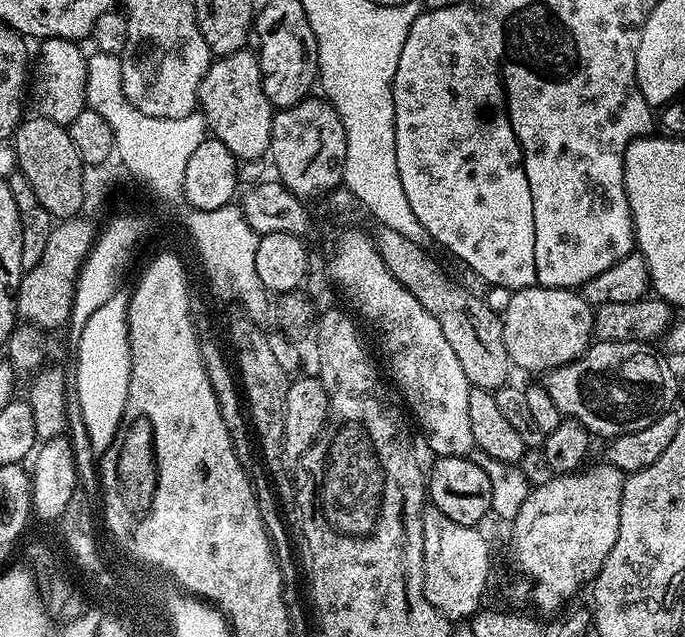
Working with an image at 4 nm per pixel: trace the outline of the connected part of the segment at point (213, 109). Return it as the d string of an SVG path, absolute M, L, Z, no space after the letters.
M241 50L230 54L229 56L221 56L213 59L212 65L206 70L206 74L202 78L202 86L200 87L200 98L198 101L199 111L202 113L204 123L207 131L211 133L215 139L222 142L222 146L226 146L226 150L230 150L230 154L234 154L237 161L244 162L244 160L256 160L259 156L267 157L269 155L272 146L272 118L274 115L274 109L272 104L266 98L266 94L262 90L262 78L260 77L260 57L255 51L248 52L249 50Z

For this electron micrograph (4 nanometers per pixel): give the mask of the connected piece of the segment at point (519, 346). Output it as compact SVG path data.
M517 288L511 293L512 296L508 300L508 305L505 306L504 312L502 308L502 319L504 322L504 341L506 342L506 350L508 351L509 361L513 365L516 364L520 368L525 368L528 372L540 372L539 374L547 374L552 369L562 366L563 364L569 364L579 358L583 352L585 352L594 340L594 312L590 305L585 302L583 295L579 291L571 288Z

